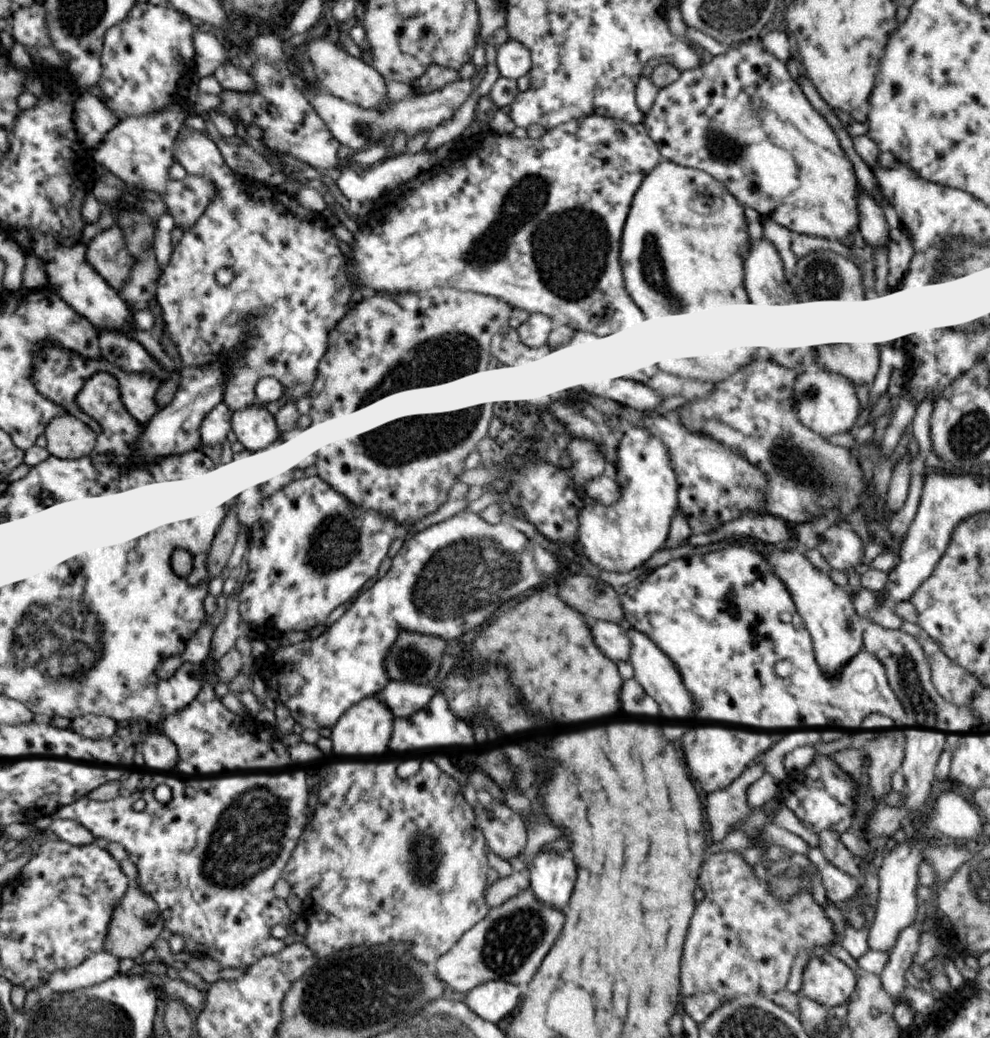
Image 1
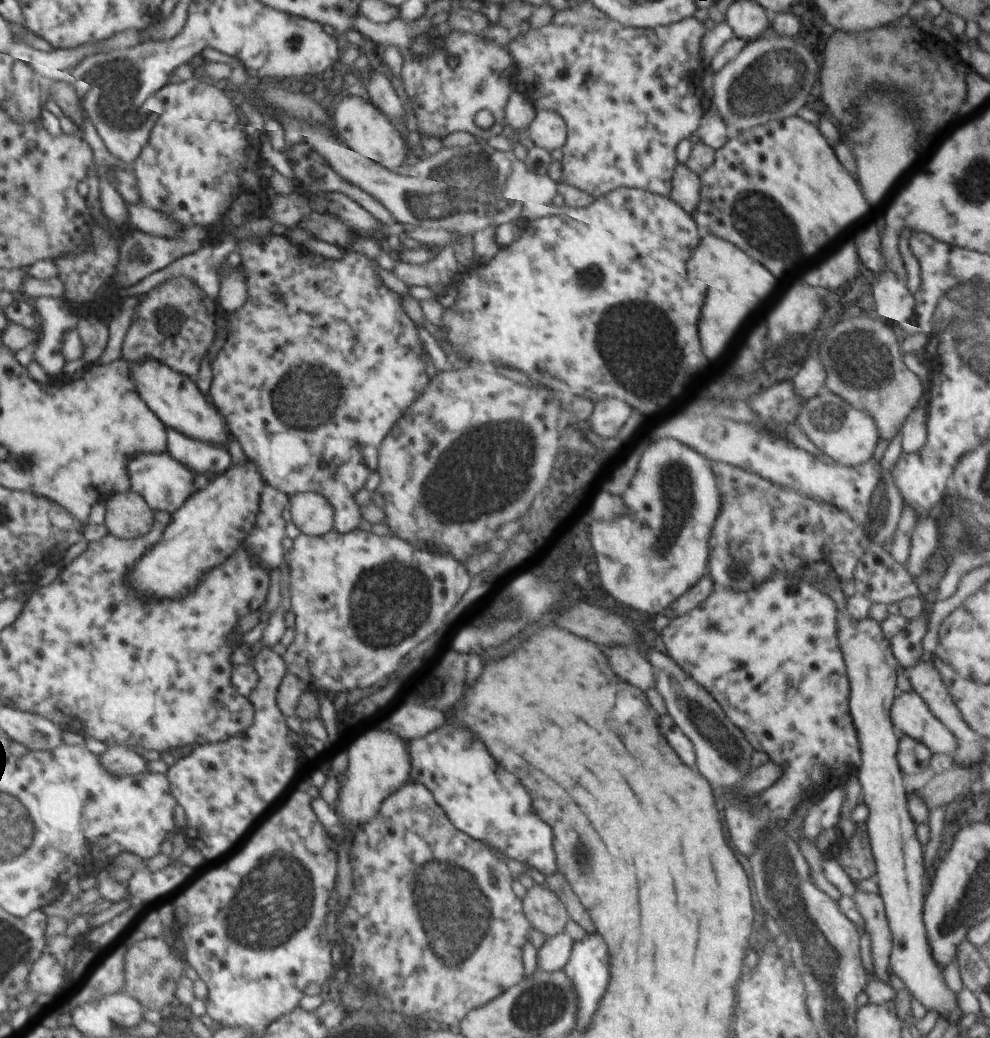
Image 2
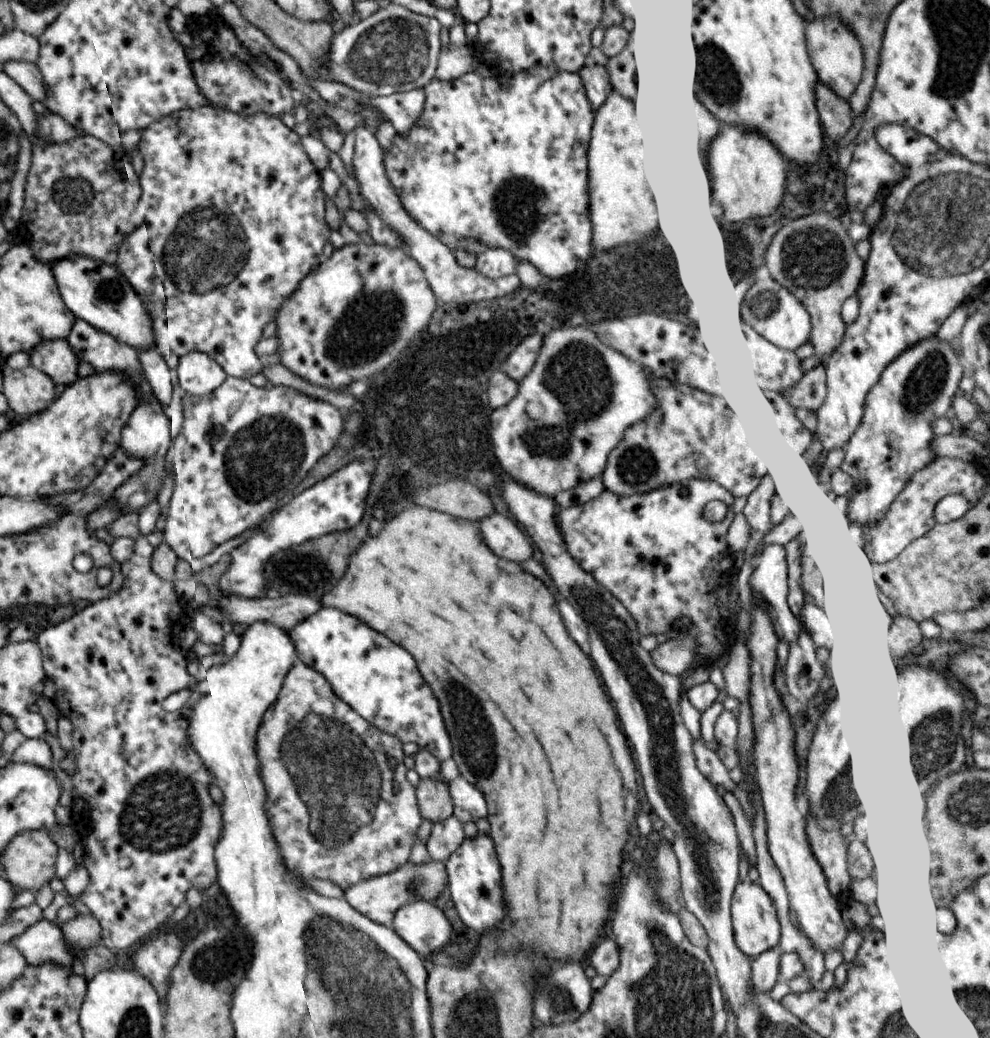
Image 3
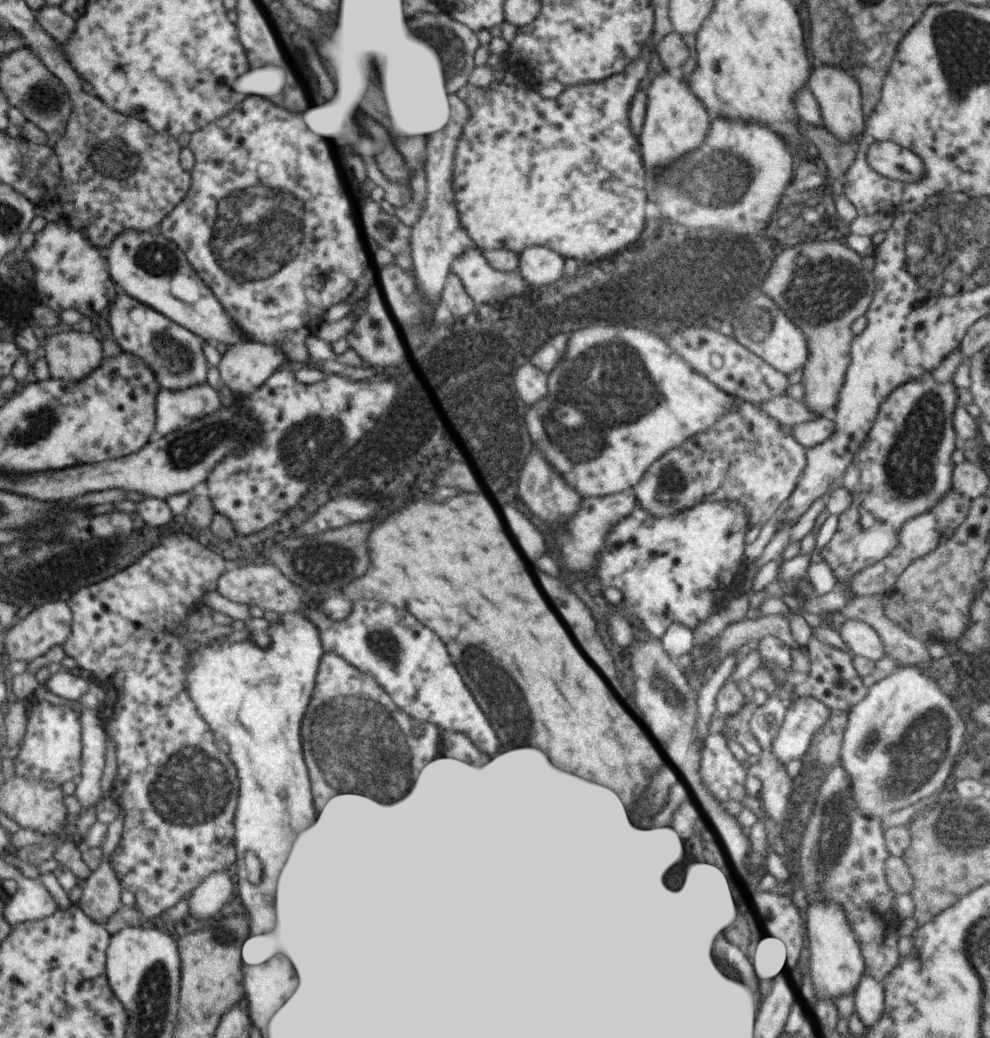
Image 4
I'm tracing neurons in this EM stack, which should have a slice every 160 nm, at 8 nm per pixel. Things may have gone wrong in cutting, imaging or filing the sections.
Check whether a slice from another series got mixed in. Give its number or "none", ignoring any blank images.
none

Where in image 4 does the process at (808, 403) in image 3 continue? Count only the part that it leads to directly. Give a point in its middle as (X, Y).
(786, 411)

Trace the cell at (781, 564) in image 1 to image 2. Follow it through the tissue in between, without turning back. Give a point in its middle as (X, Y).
(901, 868)

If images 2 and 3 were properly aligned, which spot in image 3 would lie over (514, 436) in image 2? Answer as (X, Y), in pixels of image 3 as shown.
(399, 296)

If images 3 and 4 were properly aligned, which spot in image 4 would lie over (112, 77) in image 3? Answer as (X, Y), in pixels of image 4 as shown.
(167, 65)

